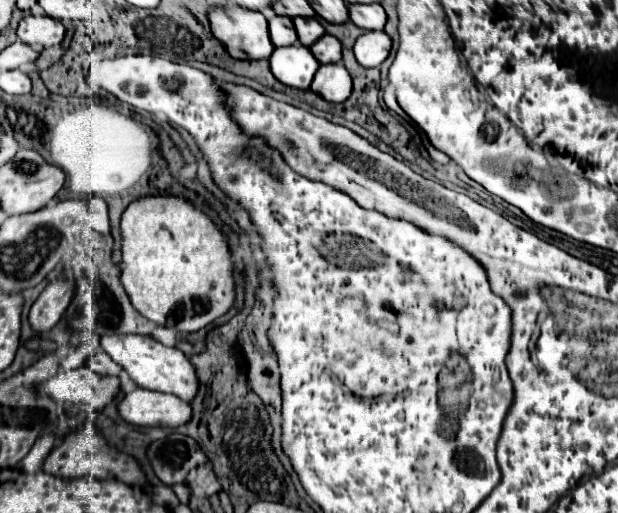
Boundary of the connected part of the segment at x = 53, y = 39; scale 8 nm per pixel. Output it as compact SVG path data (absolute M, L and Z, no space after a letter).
M24 16L18 24L18 36L30 46L56 46L64 40L66 28L62 22L52 20L50 16Z

